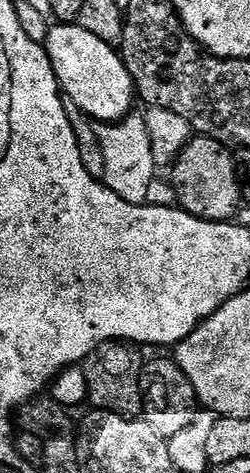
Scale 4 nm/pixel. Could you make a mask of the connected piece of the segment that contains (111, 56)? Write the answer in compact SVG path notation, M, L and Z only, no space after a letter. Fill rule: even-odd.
M56 23L48 30L48 38L42 43L54 67L60 92L74 103L89 119L96 123L120 121L133 112L134 86L130 71L126 71L124 60L113 46L102 43L90 31L78 23Z

